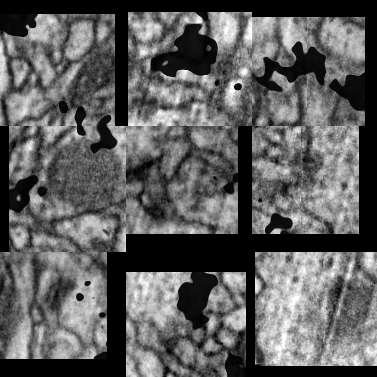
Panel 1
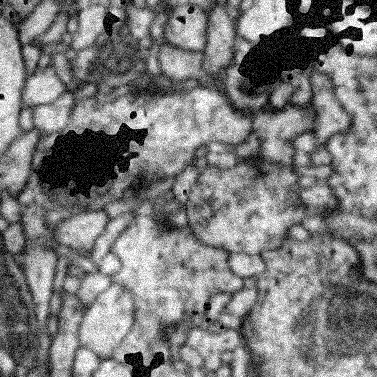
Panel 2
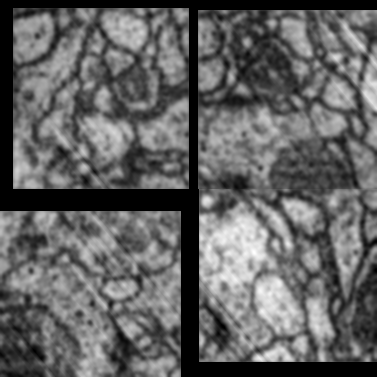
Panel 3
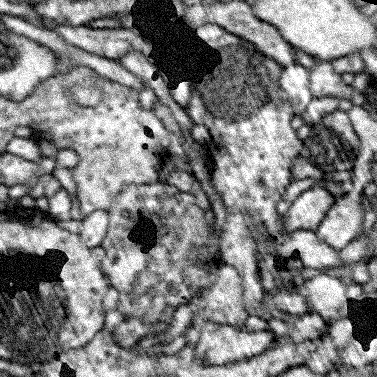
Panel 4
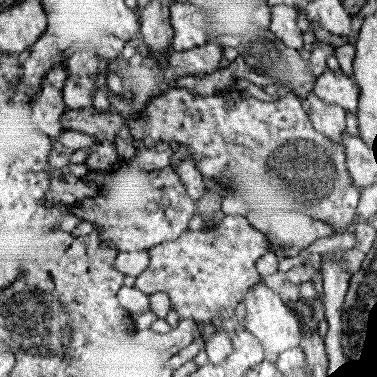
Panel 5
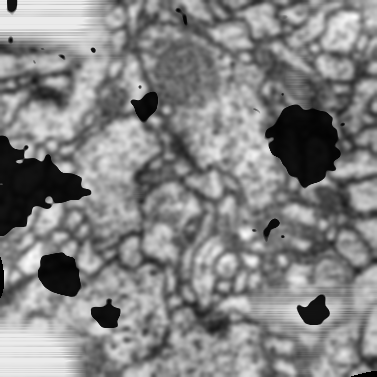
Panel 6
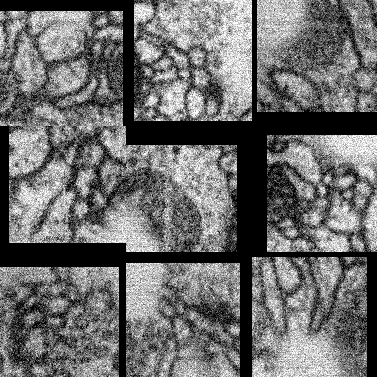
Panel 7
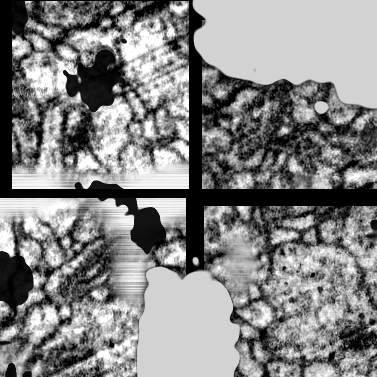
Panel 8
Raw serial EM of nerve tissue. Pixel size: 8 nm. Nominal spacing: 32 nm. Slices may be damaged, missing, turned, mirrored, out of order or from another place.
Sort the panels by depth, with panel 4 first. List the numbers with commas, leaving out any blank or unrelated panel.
4, 7, 3, 2, 5, 1, 6, 8

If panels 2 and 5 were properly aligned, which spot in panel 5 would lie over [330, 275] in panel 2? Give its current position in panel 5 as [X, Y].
[46, 275]

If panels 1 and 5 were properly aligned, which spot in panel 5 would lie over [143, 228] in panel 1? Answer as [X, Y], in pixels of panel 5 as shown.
[219, 245]

